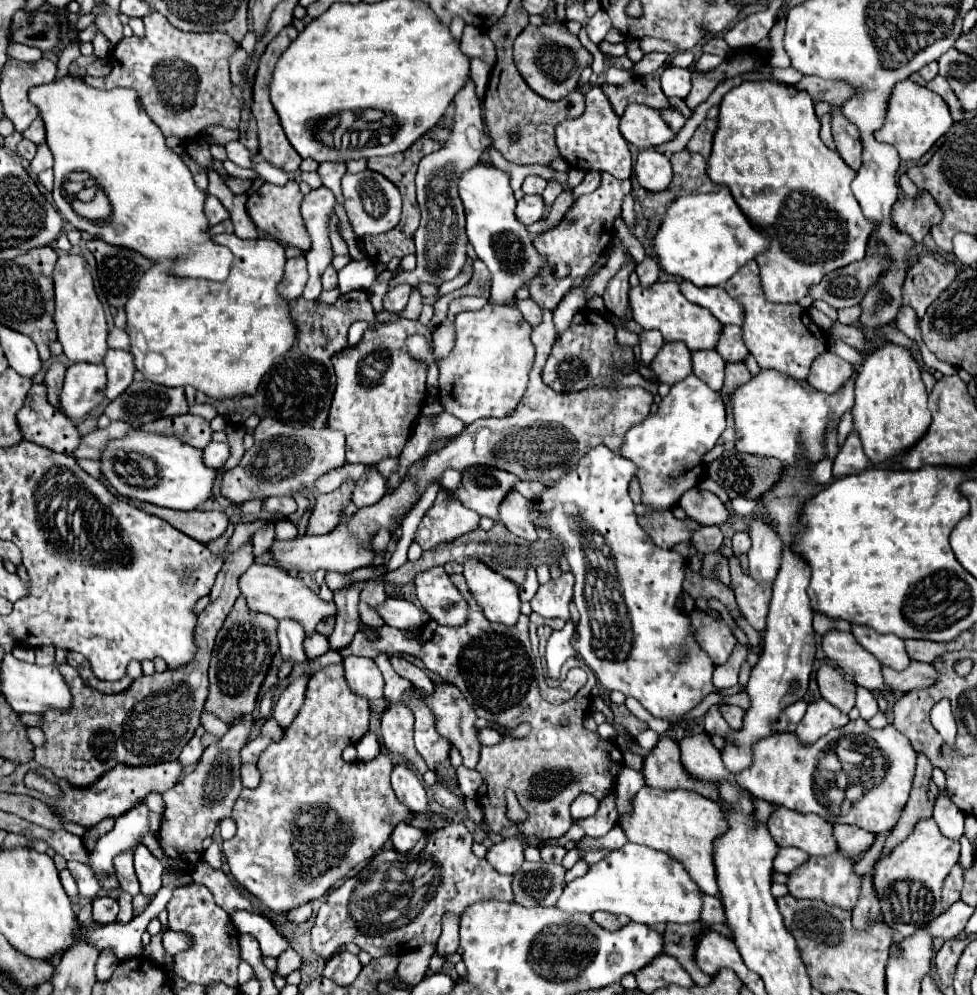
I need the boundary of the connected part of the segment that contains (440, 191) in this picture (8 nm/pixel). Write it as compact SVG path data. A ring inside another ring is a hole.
M469 80L461 92L455 96L455 116L451 126L451 136L447 138L445 146L419 162L417 170L417 202L421 208L421 224L415 232L415 246L417 246L417 266L411 272L401 272L389 284L405 282L411 286L417 284L433 284L441 286L447 280L453 280L467 262L467 234L465 234L465 212L461 206L461 198L457 194L457 178L461 172L473 168L479 160L483 150L491 146L483 130L483 116L481 116L481 100L475 96L475 86Z

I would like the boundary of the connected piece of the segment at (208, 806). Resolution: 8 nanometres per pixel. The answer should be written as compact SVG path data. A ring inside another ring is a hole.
M243 720L241 724L231 726L229 732L221 740L215 740L213 744L205 748L197 768L163 794L165 810L163 810L163 820L161 820L157 838L159 838L161 852L167 858L175 860L171 868L191 874L203 856L201 842L207 836L213 836L215 828L219 826L223 818L231 816L231 808L243 790L241 772L239 772L241 770L239 752L241 752L241 746L245 746L249 734L251 734L249 720Z

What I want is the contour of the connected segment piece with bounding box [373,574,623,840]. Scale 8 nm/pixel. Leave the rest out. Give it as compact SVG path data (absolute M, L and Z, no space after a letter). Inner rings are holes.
M451 574L451 582L461 590L469 604L469 622L465 622L465 626L451 628L429 622L423 626L423 632L417 636L417 640L407 640L397 628L381 626L379 640L373 648L373 658L379 654L419 656L427 670L439 674L445 682L455 684L463 692L465 700L473 706L479 718L499 724L503 730L503 740L495 746L485 746L477 764L477 770L487 786L487 802L491 804L483 806L485 822L495 834L499 834L501 828L511 826L505 816L505 790L513 790L521 806L529 812L529 820L523 822L519 830L525 836L541 840L561 838L571 826L571 802L583 792L603 800L615 788L615 780L623 766L619 756L617 762L611 758L615 748L613 742L599 744L599 734L583 728L583 718L589 712L591 688L595 686L597 678L593 672L587 672L587 684L574 698L559 706L543 700L537 688L537 674L529 646L529 618L521 614L519 622L511 628L493 624L481 614L475 598L467 590L463 574ZM561 718L569 718L569 724L561 726ZM523 722L531 724L531 732L519 740L511 734L511 730Z

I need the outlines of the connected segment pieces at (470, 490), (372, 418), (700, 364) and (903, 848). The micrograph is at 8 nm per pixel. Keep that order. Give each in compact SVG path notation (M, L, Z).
M471 466L461 472L461 486L451 490L465 508L475 510L479 516L489 516L497 520L497 510L505 494L515 486L517 476L485 466Z
M397 320L375 326L375 330L365 330L363 338L353 348L343 348L333 356L333 366L337 374L337 388L333 396L333 404L329 410L329 428L341 430L347 436L347 462L353 464L369 464L379 462L381 458L399 456L403 446L407 444L413 422L421 412L421 404L427 392L425 378L427 378L427 366L413 358L407 352L405 340L413 334L421 334L425 338L431 336L431 328L423 326L419 320Z
M715 350L693 352L693 374L697 374L709 388L719 392L725 380L725 360Z
M933 818L921 820L913 834L901 842L889 858L877 862L873 884L881 902L885 924L893 930L895 940L907 938L913 930L923 928L937 918L941 908L941 888L949 870L959 862L959 842L945 838Z

